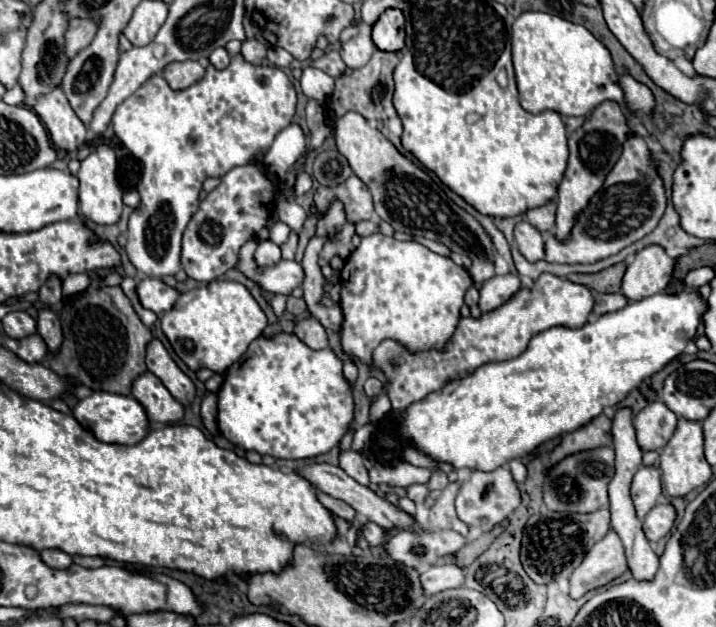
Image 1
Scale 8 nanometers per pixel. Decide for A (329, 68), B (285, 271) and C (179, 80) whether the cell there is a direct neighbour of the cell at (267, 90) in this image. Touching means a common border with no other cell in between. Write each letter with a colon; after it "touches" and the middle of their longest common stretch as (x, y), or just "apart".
A: apart
B: apart
C: touches (185, 87)

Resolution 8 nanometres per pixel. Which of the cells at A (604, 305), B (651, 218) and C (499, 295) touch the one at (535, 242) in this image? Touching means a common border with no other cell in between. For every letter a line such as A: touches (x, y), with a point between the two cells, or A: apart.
A: apart
B: touches (544, 248)
C: apart

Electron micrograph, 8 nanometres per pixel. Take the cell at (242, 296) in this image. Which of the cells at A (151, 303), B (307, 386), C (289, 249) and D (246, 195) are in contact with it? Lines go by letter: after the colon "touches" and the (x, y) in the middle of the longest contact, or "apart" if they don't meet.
A: touches (172, 305)
B: touches (243, 353)
C: apart
D: touches (209, 281)

